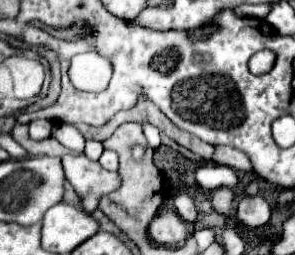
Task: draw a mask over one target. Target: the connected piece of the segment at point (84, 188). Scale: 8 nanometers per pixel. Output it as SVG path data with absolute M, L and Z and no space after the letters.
M62 155L60 157L64 175L82 197L82 209L90 215L96 209L96 203L102 195L114 191L120 179L118 173L106 171L98 161L90 161L88 157L78 155Z

